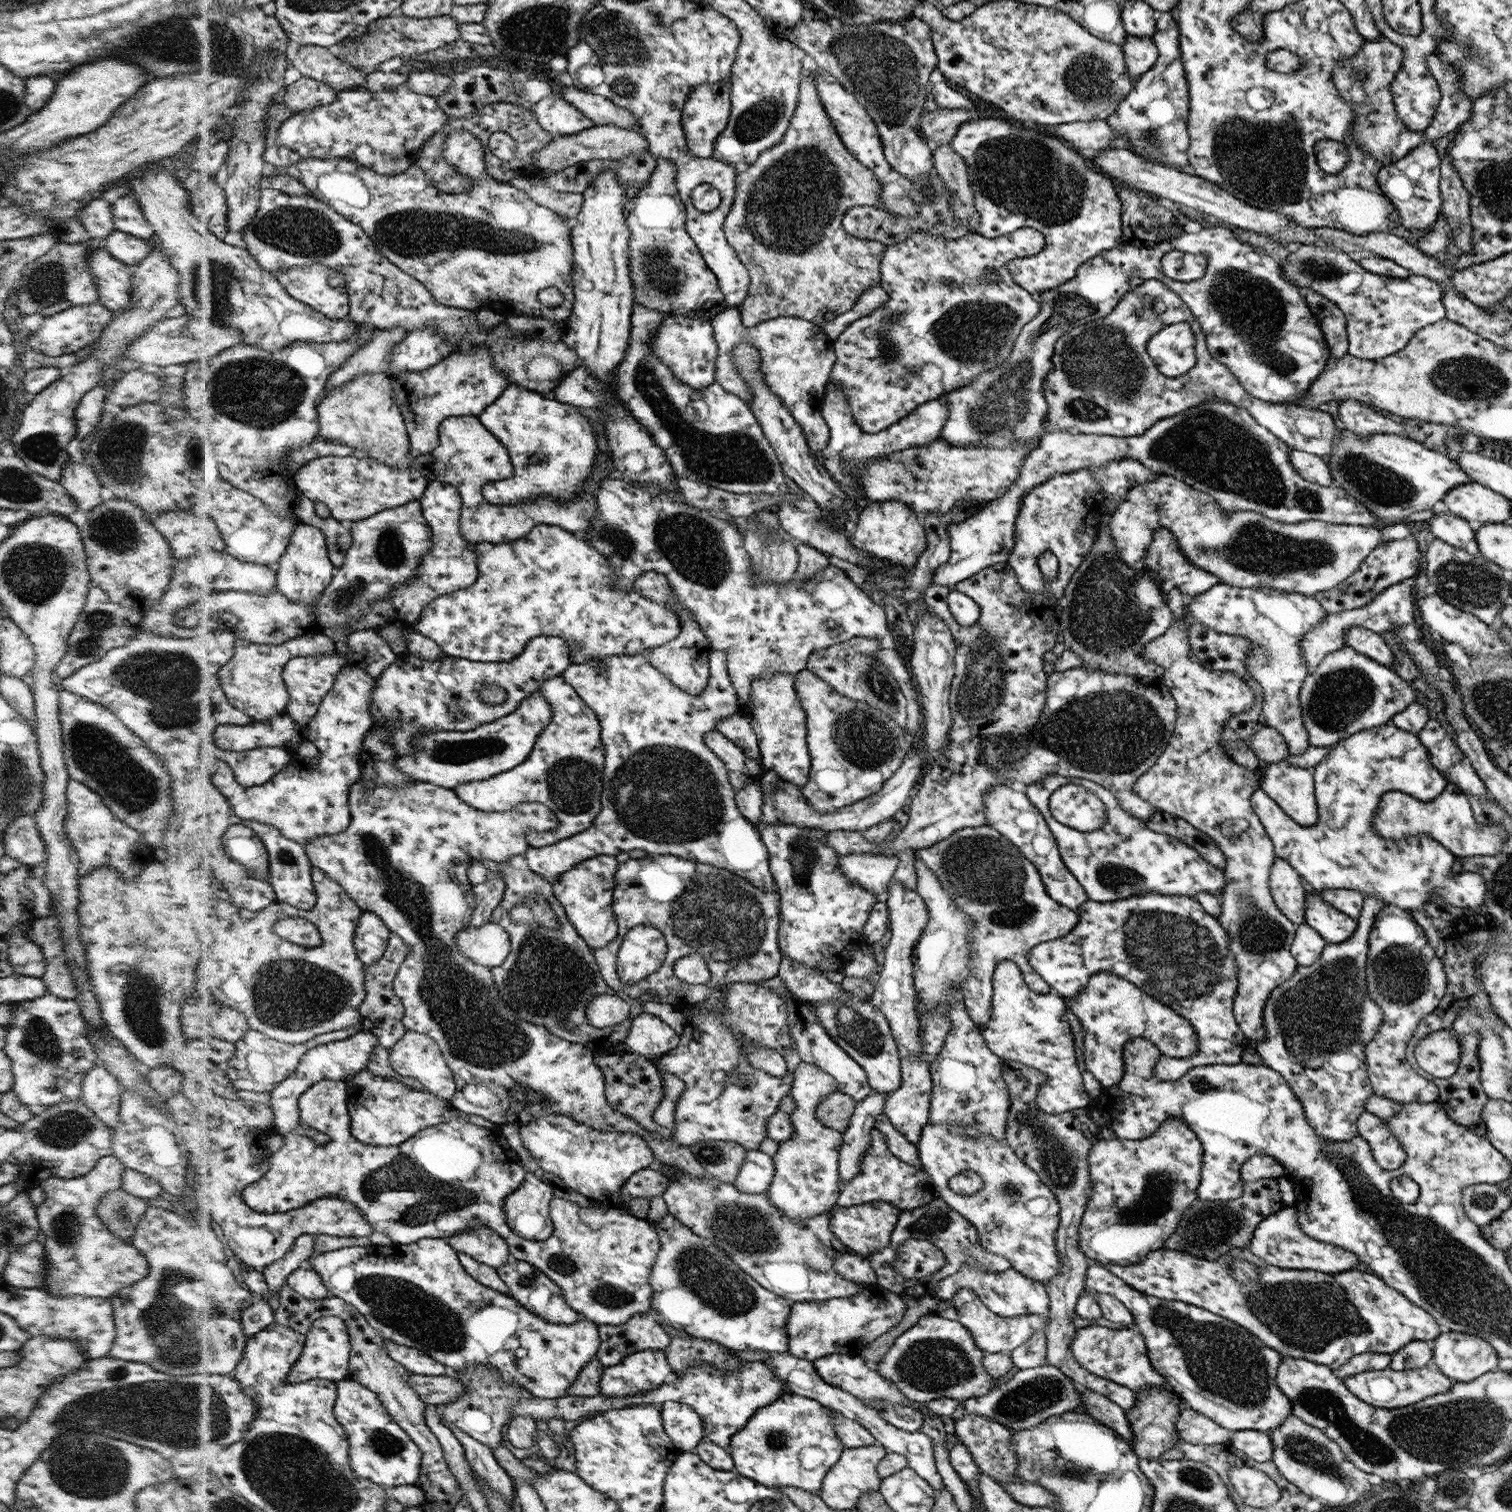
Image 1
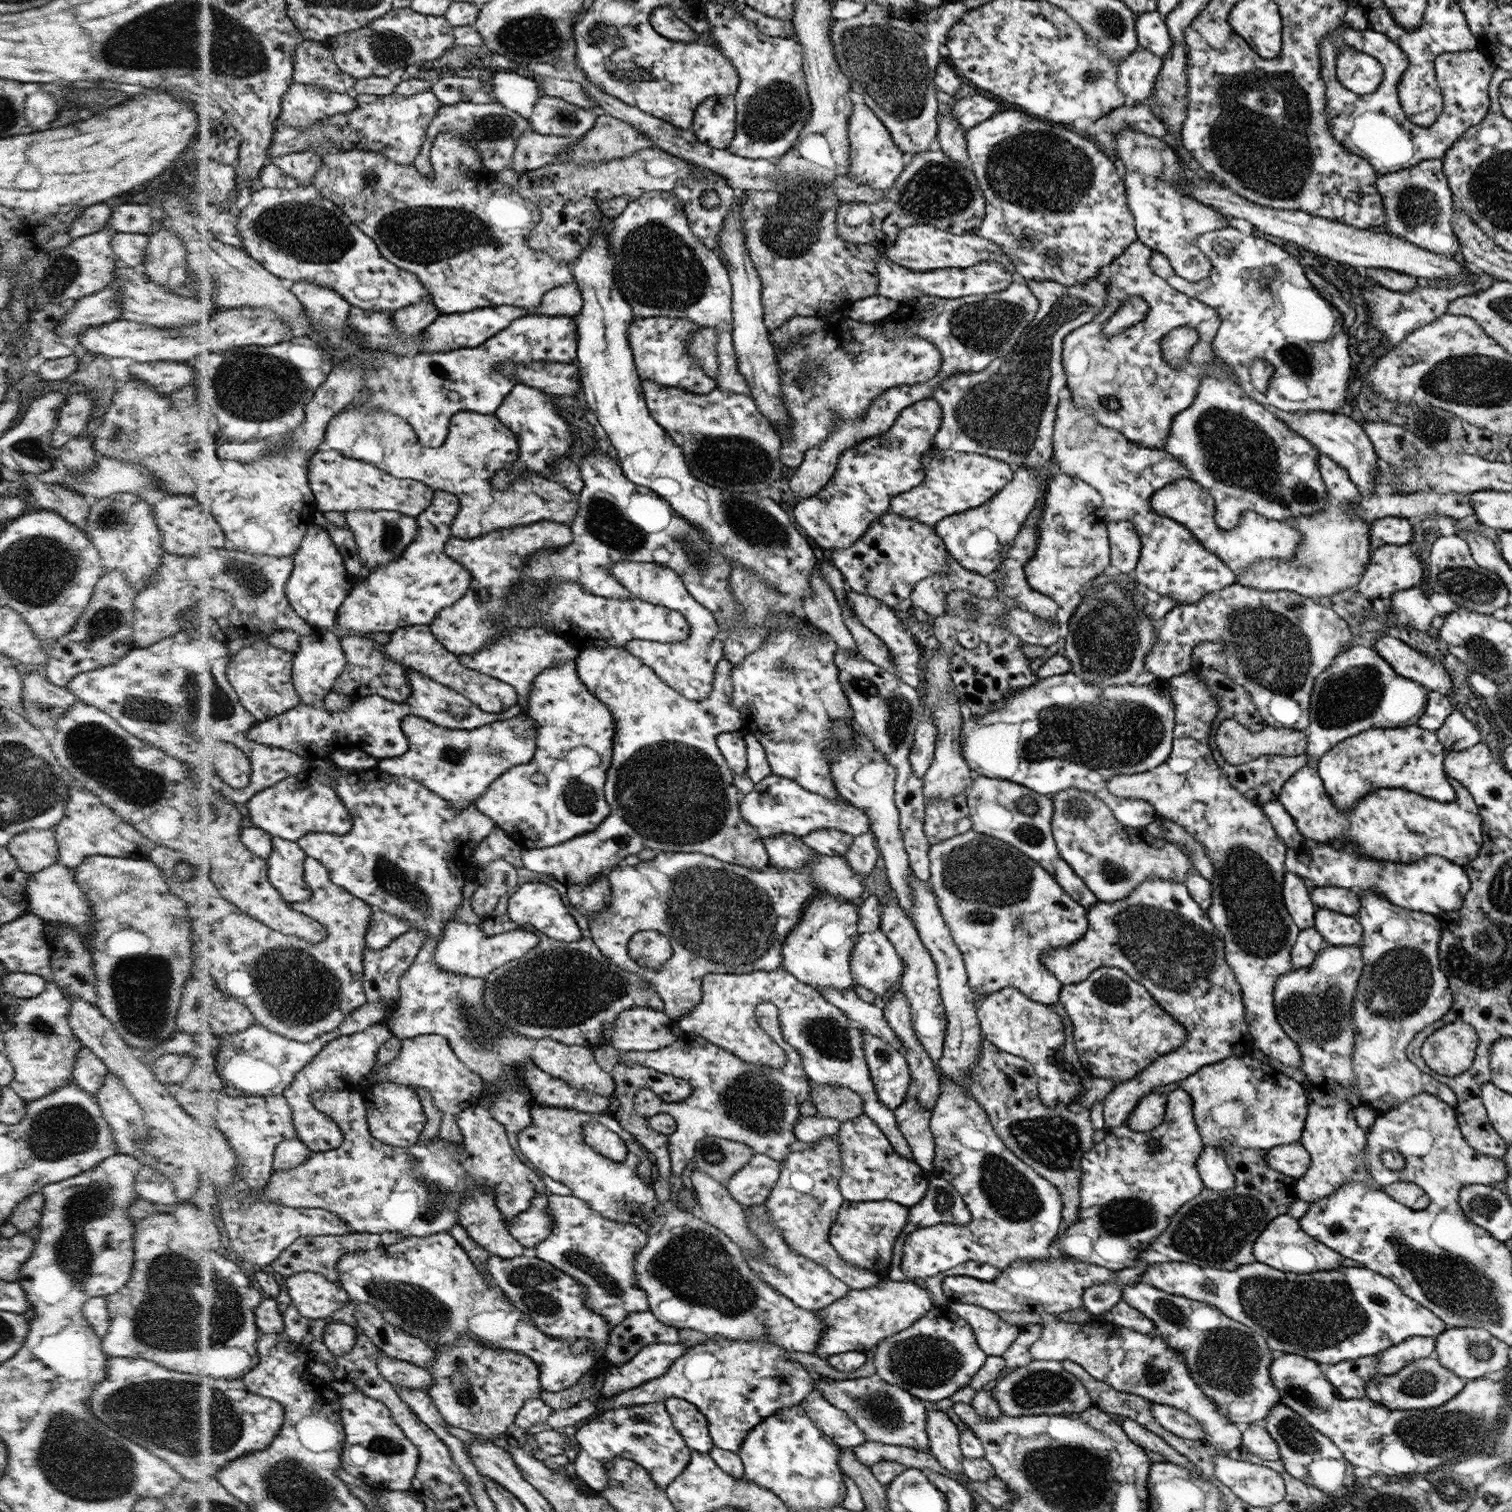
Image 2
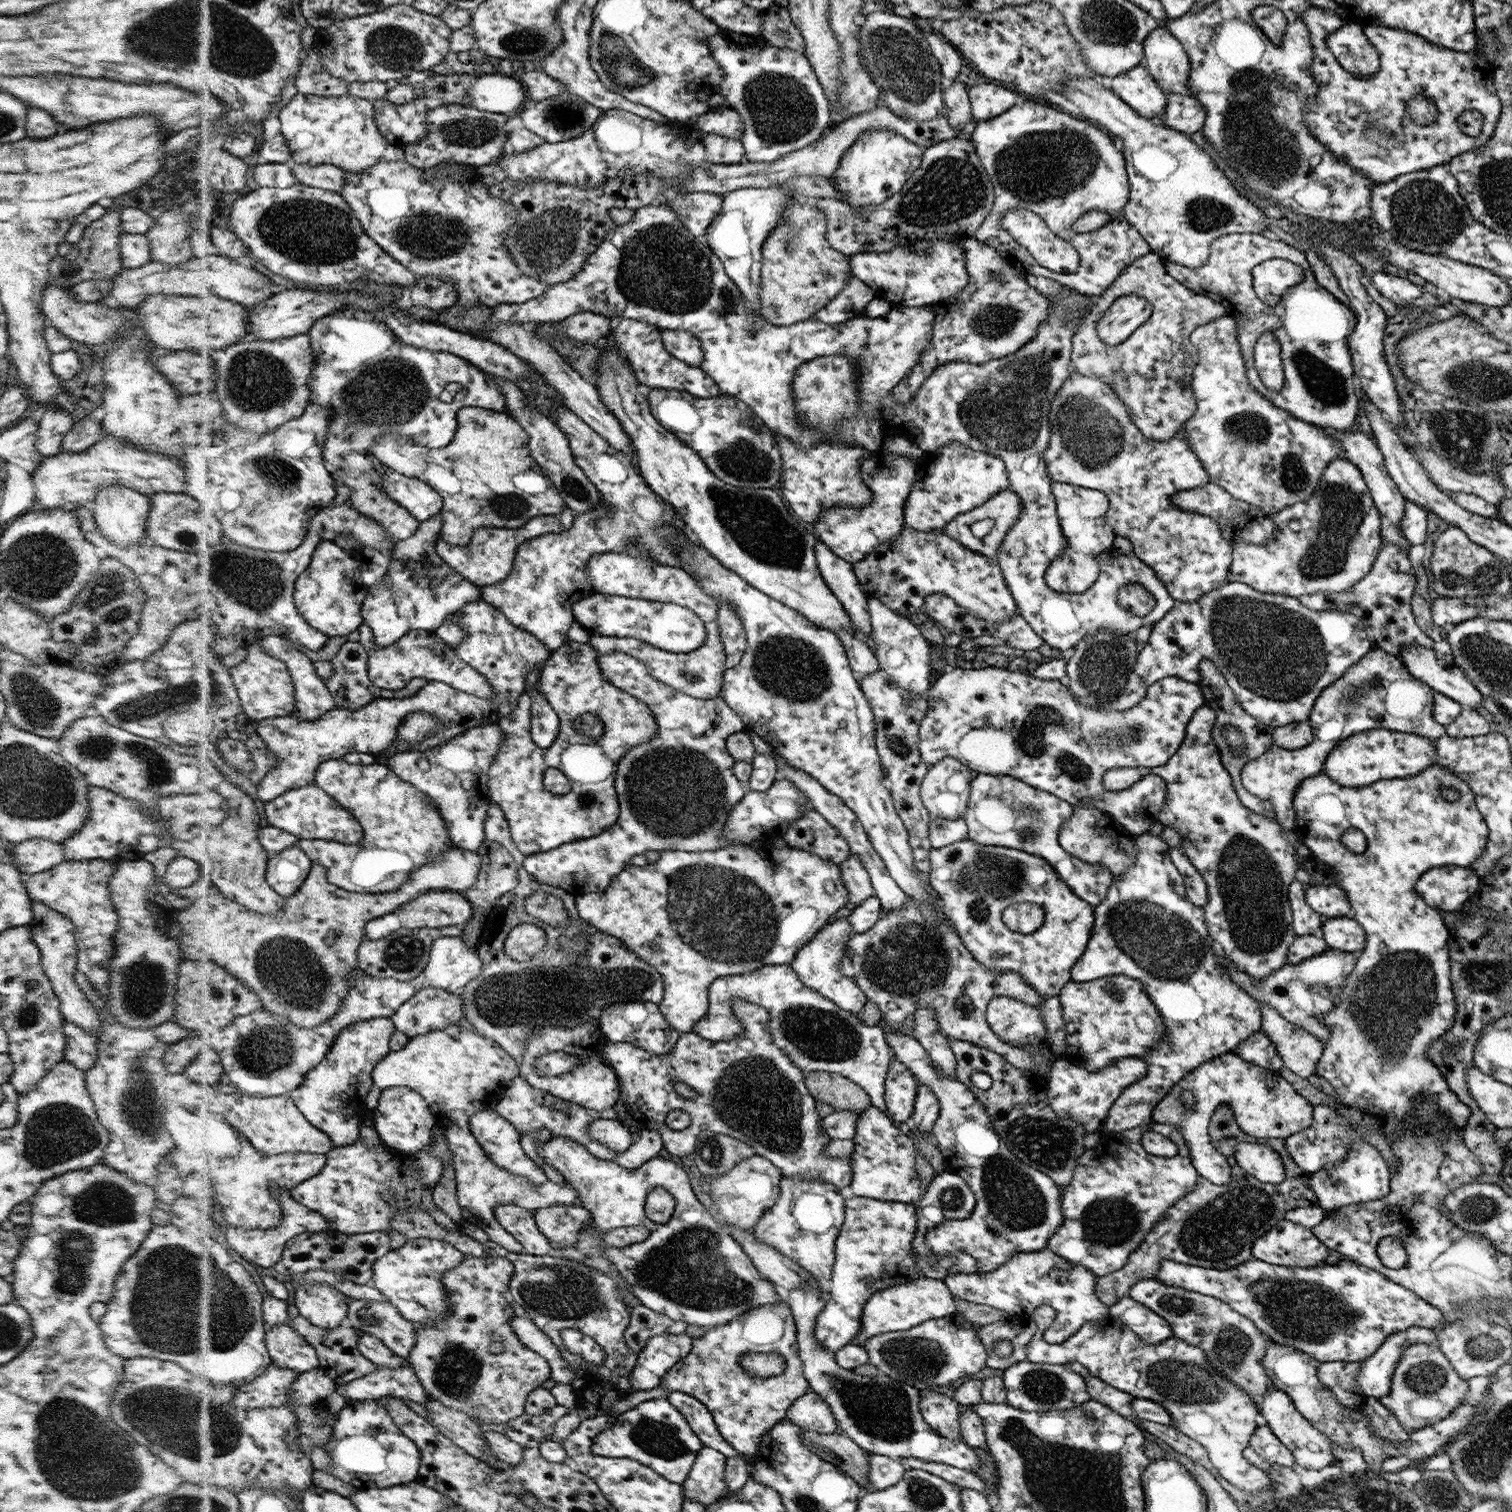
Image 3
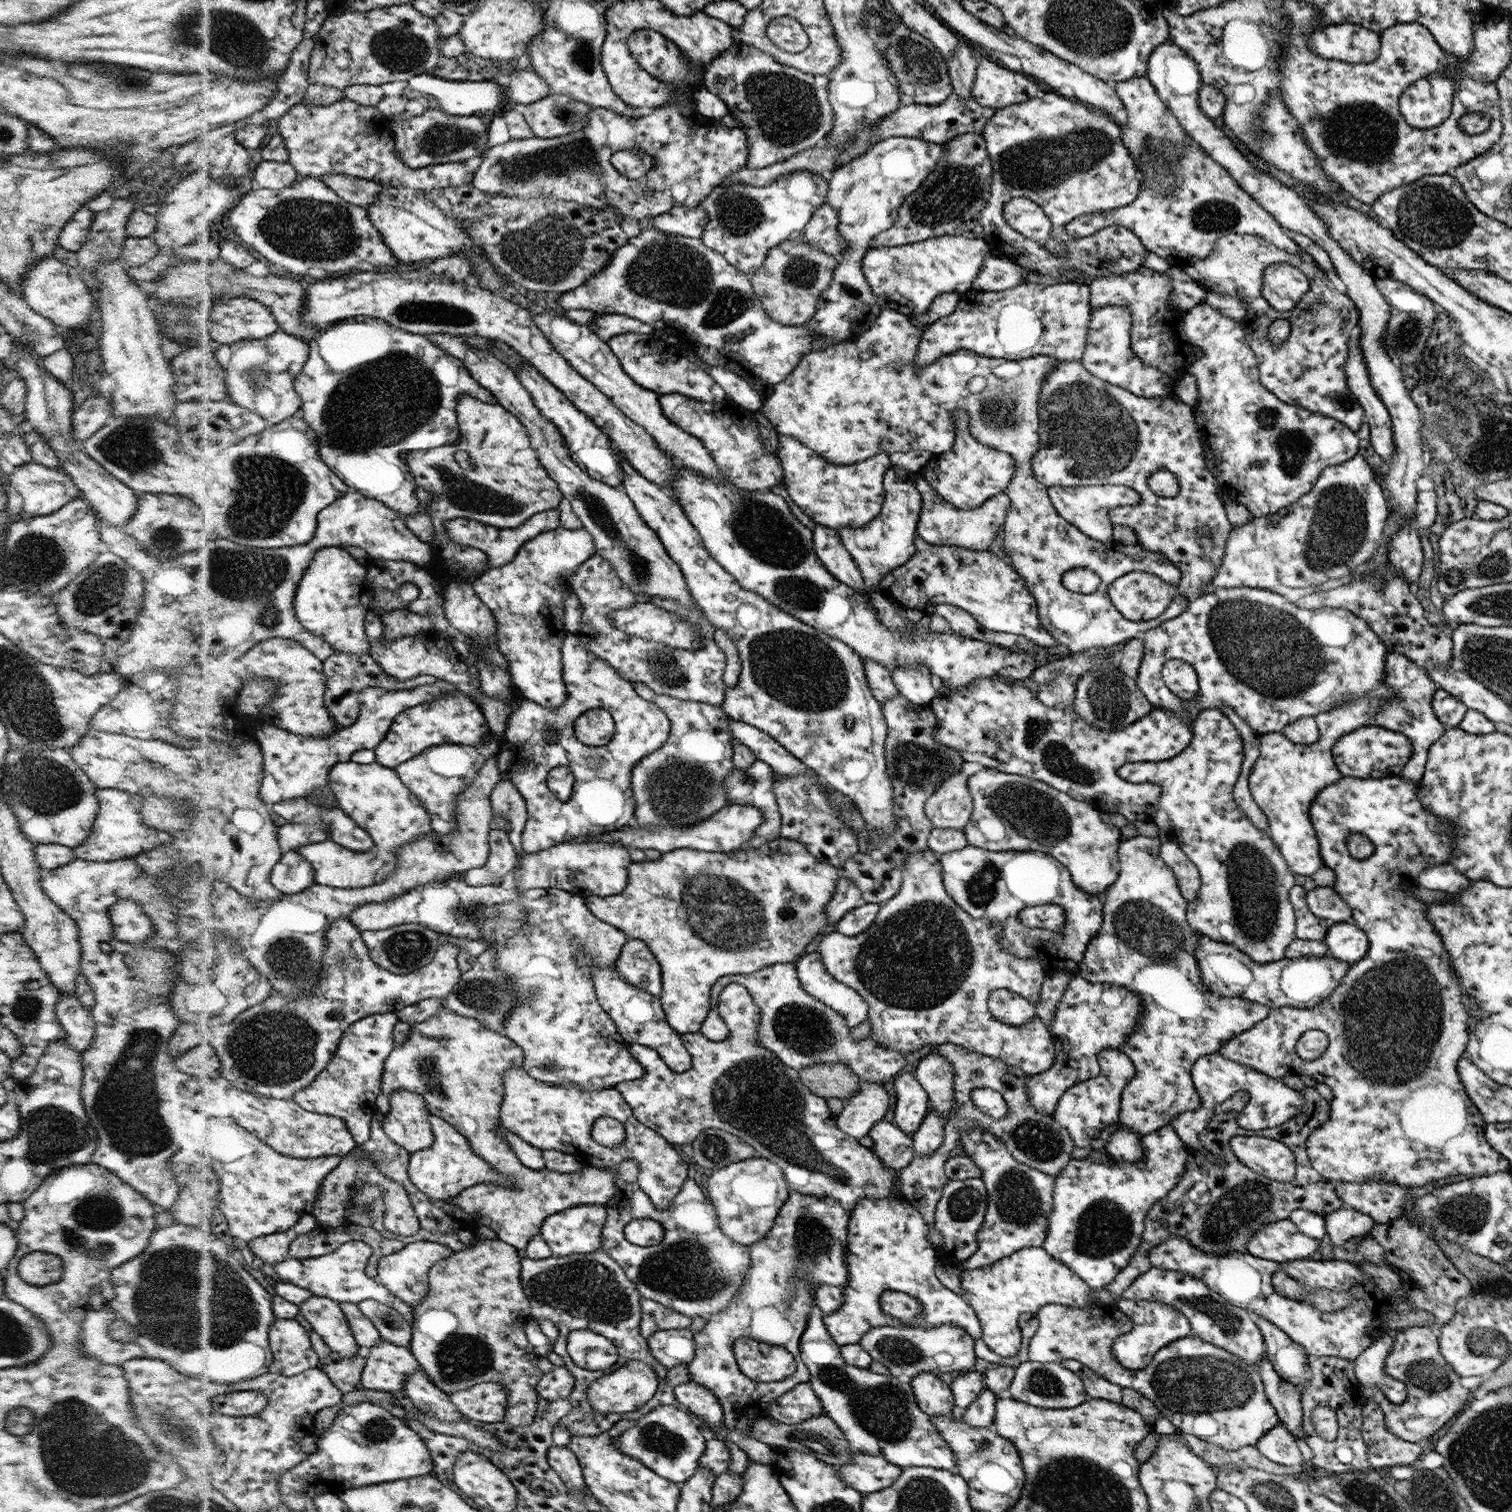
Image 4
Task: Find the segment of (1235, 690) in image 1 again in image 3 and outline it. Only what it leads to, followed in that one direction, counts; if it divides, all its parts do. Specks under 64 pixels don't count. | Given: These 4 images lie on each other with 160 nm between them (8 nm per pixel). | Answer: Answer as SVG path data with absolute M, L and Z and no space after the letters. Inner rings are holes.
M1204 704L1194 711L1190 723L1187 724L1183 746L1164 766L1112 768L1106 772L1105 783L1108 790L1118 792L1126 790L1131 781L1138 782L1143 776L1156 775L1165 782L1167 799L1160 809L1159 823L1173 828L1181 836L1182 852L1204 879L1208 900L1202 908L1212 938L1216 939L1219 949L1233 961L1238 970L1252 978L1267 978L1287 966L1291 944L1298 938L1288 895L1298 868L1296 847L1300 836L1296 832L1285 831L1275 818L1252 812L1239 799L1234 781L1220 760L1220 746L1216 745L1214 734L1217 718L1215 709ZM1262 1003L1263 1022L1260 1030L1266 1032L1282 1056L1283 1066L1302 1078L1315 1074L1325 1043L1307 1030L1288 1022L1272 1005Z

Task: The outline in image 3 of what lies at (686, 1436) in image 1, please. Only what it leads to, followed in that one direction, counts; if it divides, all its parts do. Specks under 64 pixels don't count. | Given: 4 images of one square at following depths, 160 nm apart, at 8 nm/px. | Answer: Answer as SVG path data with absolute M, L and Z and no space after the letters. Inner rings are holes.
M669 1392L666 1394L666 1399L683 1413L696 1436L703 1441L704 1447L714 1448L724 1453L726 1457L741 1456L728 1441L724 1440L706 1404L702 1404L696 1397L685 1392Z

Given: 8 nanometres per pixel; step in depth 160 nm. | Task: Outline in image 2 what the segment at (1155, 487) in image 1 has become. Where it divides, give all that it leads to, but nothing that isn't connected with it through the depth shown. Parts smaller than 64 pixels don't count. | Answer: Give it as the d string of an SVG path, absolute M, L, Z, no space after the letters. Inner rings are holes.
M1189 478L1175 480L1166 487L1160 488L1150 501L1151 509L1156 514L1171 517L1172 520L1183 524L1204 548L1215 552L1215 555L1235 574L1247 570L1257 560L1267 560L1273 556L1293 558L1297 554L1299 544L1303 542L1301 532L1289 523L1272 520L1271 517L1250 510L1243 512L1234 528L1230 530L1220 528L1215 520L1215 512L1218 510L1215 507L1215 497L1203 485ZM1390 516L1371 523L1372 550L1383 545L1408 544L1413 542L1413 521L1408 518ZM1110 521L1107 529L1111 545L1110 569L1129 573L1139 563L1141 538L1128 521Z

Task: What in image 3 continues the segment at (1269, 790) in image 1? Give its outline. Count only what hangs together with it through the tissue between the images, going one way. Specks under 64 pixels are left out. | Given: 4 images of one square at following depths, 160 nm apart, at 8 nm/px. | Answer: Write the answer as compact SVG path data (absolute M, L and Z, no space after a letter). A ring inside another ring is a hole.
M1431 765L1426 770L1420 772L1416 776L1409 776L1408 778L1394 778L1390 780L1380 780L1376 783L1369 784L1368 786L1359 786L1358 788L1348 788L1342 784L1338 784L1332 780L1326 773L1318 773L1314 776L1308 777L1302 781L1300 786L1295 792L1295 798L1293 800L1295 812L1298 814L1298 826L1293 830L1299 836L1301 841L1311 849L1312 856L1322 861L1329 867L1335 868L1335 883L1340 890L1344 890L1347 893L1349 903L1351 904L1350 916L1359 921L1367 933L1367 946L1363 951L1360 951L1355 966L1355 970L1347 978L1347 982L1344 985L1343 991L1339 994L1339 1003L1328 1013L1323 1014L1323 1021L1325 1027L1329 1028L1331 1032L1331 1038L1327 1040L1324 1047L1322 1056L1319 1058L1316 1065L1315 1074L1319 1074L1322 1078L1326 1078L1330 1084L1335 1088L1339 1098L1333 1100L1332 1107L1328 1106L1316 1106L1315 1117L1312 1120L1311 1128L1298 1132L1296 1135L1290 1136L1285 1140L1286 1151L1290 1155L1290 1159L1294 1161L1294 1164L1298 1165L1300 1169L1306 1172L1315 1173L1316 1171L1323 1171L1324 1168L1330 1168L1330 1166L1336 1166L1336 1164L1342 1164L1350 1152L1349 1144L1356 1138L1362 1139L1361 1135L1353 1130L1354 1125L1358 1125L1361 1128L1366 1128L1378 1132L1384 1136L1389 1142L1392 1136L1396 1136L1396 1132L1400 1132L1404 1128L1404 1118L1416 1118L1418 1120L1418 1128L1420 1128L1420 1134L1428 1134L1428 1136L1456 1136L1464 1137L1464 1128L1472 1116L1470 1107L1466 1107L1458 1097L1456 1093L1450 1090L1448 1083L1444 1080L1443 1074L1438 1072L1435 1064L1431 1062L1431 1058L1427 1056L1427 1048L1433 1040L1437 1040L1439 1044L1439 1038L1444 1031L1447 1031L1452 1024L1454 1024L1456 1014L1456 1001L1452 988L1452 981L1450 978L1450 959L1448 954L1448 939L1450 938L1450 930L1445 924L1443 912L1439 909L1434 909L1428 906L1424 899L1416 893L1416 881L1418 877L1426 872L1429 868L1437 867L1438 865L1456 865L1460 867L1470 868L1471 864L1481 856L1481 852L1487 845L1487 824L1483 819L1481 812L1477 809L1475 803L1475 794L1472 789L1464 782L1459 776L1456 776L1448 768L1438 767ZM1442 787L1450 787L1456 789L1460 793L1460 798L1454 802L1448 802L1444 800L1441 795ZM1348 828L1356 828L1360 832L1365 834L1367 838L1367 845L1365 851L1358 854L1349 850L1344 843L1342 843L1342 834L1348 830ZM1418 1096L1424 1096L1424 1099L1420 1103L1414 1100Z

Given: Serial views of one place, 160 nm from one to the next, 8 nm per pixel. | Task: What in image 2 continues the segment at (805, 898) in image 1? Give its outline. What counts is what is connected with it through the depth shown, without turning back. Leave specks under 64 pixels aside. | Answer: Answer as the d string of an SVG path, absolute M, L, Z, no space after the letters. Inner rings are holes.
M775 834L763 839L770 856L771 866L786 870L799 870L807 866L809 858L819 856L816 849L809 847L802 839L791 834ZM820 894L807 902L800 920L783 942L783 967L815 989L853 990L856 984L851 975L851 954L860 935L858 908L852 901Z

